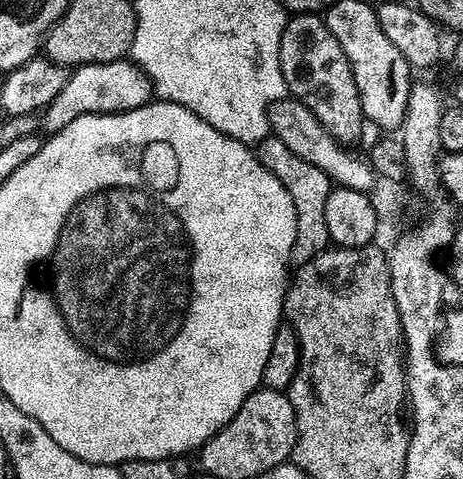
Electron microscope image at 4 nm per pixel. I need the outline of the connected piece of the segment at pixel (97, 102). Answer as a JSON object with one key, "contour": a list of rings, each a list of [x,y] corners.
{"contour":[[[133,60],[109,61],[108,63],[88,63],[79,65],[67,76],[60,95],[51,105],[40,113],[40,129],[49,135],[64,131],[72,119],[97,113],[123,113],[132,111],[141,105],[148,105],[152,100],[150,81],[146,74],[134,64]]]}

